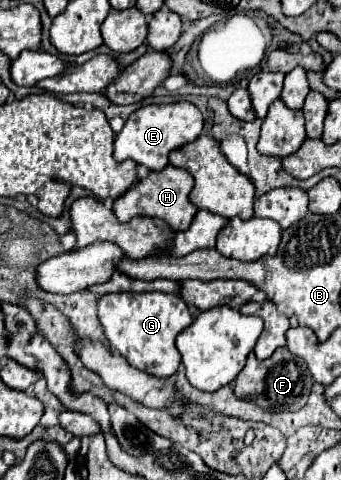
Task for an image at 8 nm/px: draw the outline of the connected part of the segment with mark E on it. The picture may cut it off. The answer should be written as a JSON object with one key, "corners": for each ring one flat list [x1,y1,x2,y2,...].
{"corners":[[177,101,169,105,145,105,129,115,123,129,115,135,115,161,133,159,139,165,145,165,147,169,159,171,167,165,167,155,173,149,179,149,181,145,195,141,201,135,203,129,203,117,201,111,189,101]]}

